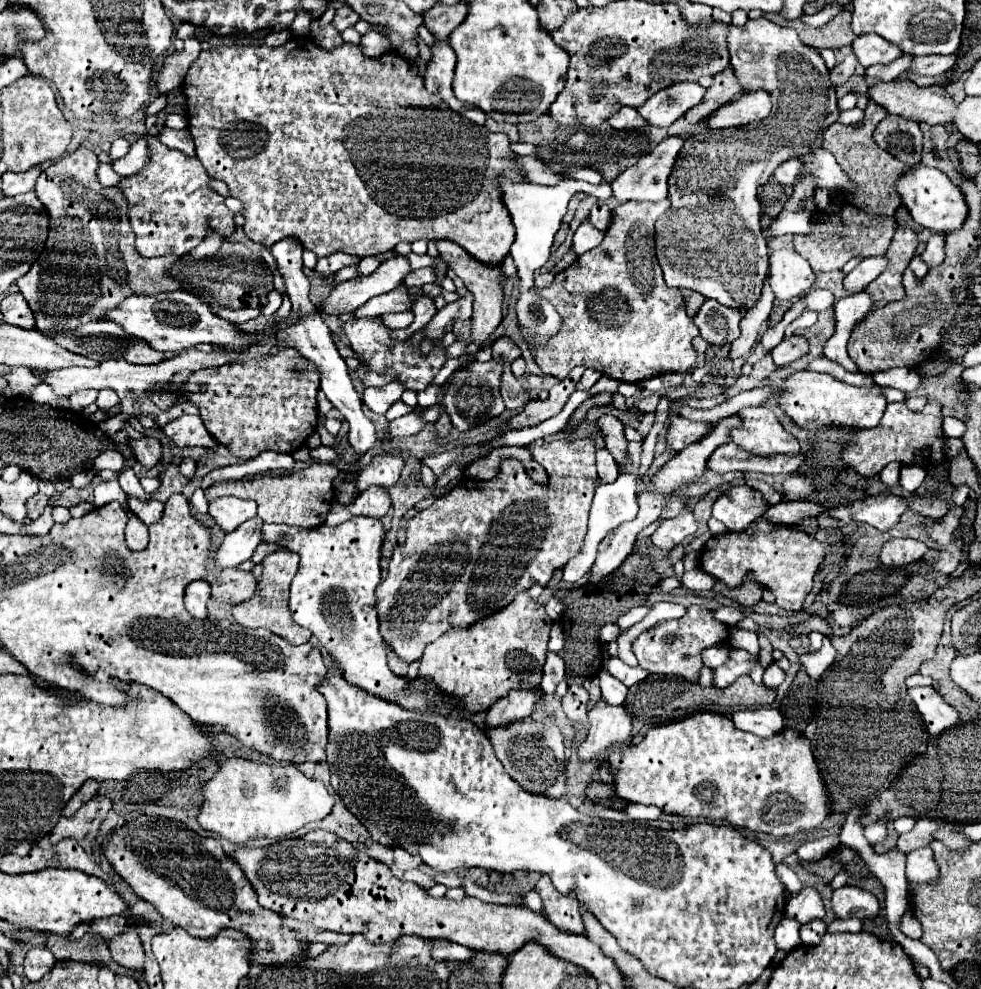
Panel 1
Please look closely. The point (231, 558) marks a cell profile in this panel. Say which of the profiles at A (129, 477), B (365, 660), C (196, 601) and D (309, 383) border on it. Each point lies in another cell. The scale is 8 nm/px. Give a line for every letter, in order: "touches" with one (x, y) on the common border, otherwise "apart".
A: apart
B: touches (261, 532)
C: apart
D: apart

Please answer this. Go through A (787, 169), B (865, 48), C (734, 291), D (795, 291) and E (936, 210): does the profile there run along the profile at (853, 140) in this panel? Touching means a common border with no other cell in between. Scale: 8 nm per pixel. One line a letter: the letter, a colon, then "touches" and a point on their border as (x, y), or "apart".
A: apart
B: apart
C: touches (824, 130)
D: touches (805, 260)
E: touches (896, 186)

